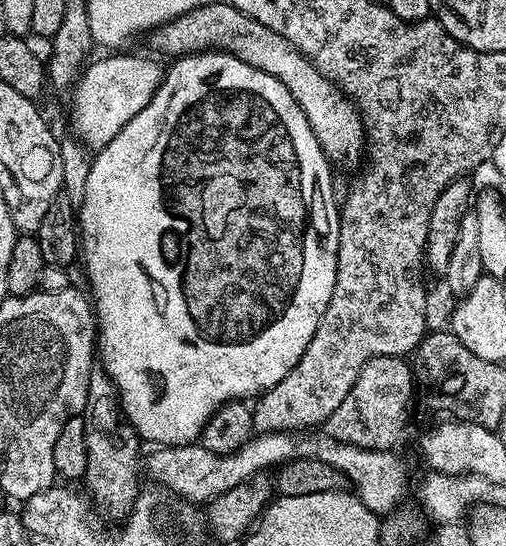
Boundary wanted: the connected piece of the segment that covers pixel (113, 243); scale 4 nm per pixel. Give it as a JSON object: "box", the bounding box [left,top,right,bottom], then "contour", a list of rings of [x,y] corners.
{"box":[79,50,341,446],"contour":[[[220,50],[192,52],[189,56],[176,57],[170,64],[173,65],[169,69],[167,67],[164,69],[161,84],[155,90],[151,102],[147,102],[147,106],[143,106],[143,110],[139,110],[139,114],[135,114],[135,118],[131,118],[131,122],[127,122],[127,126],[123,126],[123,130],[119,130],[119,134],[115,134],[115,138],[111,138],[107,147],[100,149],[93,156],[91,174],[87,174],[85,197],[79,209],[79,248],[83,253],[83,260],[85,256],[83,271],[88,276],[91,300],[95,305],[95,319],[99,333],[99,362],[105,367],[106,374],[111,377],[117,391],[120,392],[124,419],[132,424],[142,441],[150,440],[153,444],[159,444],[158,446],[194,443],[200,437],[201,431],[205,428],[205,423],[208,422],[216,408],[230,400],[244,401],[249,398],[245,396],[254,395],[253,397],[256,397],[271,386],[283,382],[283,378],[287,378],[287,374],[296,366],[299,358],[303,358],[303,350],[307,350],[307,342],[311,342],[311,338],[323,318],[323,310],[327,310],[327,302],[331,302],[331,290],[335,286],[337,251],[339,250],[337,227],[341,224],[339,200],[333,197],[333,176],[329,173],[331,161],[319,146],[303,110],[297,105],[295,98],[291,98],[291,94],[287,90],[287,86],[283,86],[283,82],[279,82],[275,78],[271,78],[271,74],[243,62],[233,53]]]}

